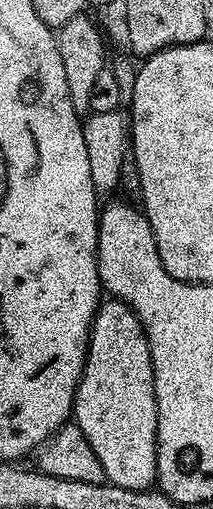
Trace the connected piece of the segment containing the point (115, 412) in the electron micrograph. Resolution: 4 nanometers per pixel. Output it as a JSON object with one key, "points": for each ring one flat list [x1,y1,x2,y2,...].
{"points":[[108,298,100,302,91,334,87,341,87,360,83,362,83,375,75,390,73,422,85,435,85,441,101,461,103,478,113,486,125,490,146,491,156,482,157,469,157,397,153,381,153,361,141,321,133,309,119,299]]}

